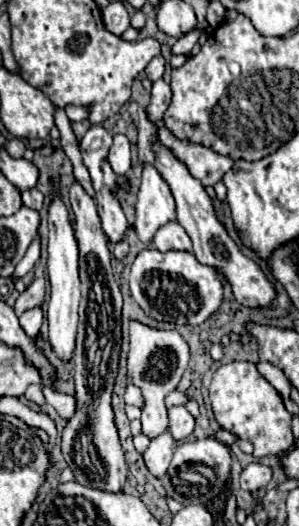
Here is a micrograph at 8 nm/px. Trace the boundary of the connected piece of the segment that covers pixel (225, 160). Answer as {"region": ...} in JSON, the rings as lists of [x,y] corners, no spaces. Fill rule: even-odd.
{"region":[[[162,120],[154,122],[154,126],[160,144],[164,144],[164,148],[168,148],[180,162],[184,162],[190,174],[198,178],[204,186],[212,186],[214,182],[222,180],[224,172],[228,172],[234,166],[232,158],[216,154],[214,150],[204,148],[202,144],[192,144],[190,140],[176,140],[176,136],[168,132]]]}

